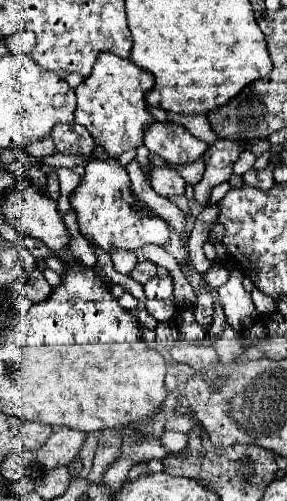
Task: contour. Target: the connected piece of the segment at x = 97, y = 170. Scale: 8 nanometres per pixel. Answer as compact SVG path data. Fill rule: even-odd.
M91 158L91 162L85 166L83 182L73 190L71 194L71 206L77 212L77 222L81 234L85 234L93 244L101 246L103 250L111 248L123 248L123 250L135 250L143 244L157 244L163 246L169 240L169 228L165 220L159 216L141 218L131 210L133 198L131 198L131 182L125 172L125 168L117 160L99 160Z

